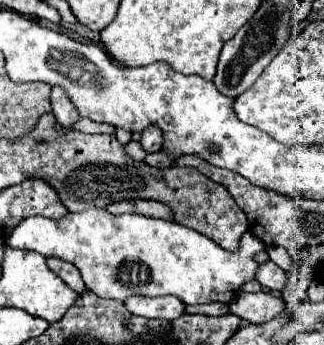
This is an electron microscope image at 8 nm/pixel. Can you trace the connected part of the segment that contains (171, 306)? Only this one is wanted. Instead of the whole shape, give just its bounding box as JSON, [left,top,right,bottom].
[125,295,185,321]

